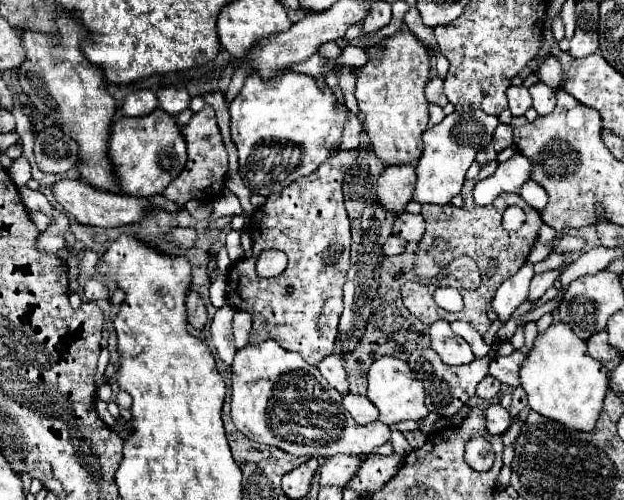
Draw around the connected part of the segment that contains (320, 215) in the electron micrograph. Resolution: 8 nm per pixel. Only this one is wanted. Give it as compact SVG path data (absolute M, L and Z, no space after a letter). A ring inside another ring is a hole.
M359 150L349 152L337 152L337 156L331 156L325 160L309 178L297 178L297 182L291 182L285 190L279 194L271 194L265 202L265 206L257 208L251 216L249 232L253 238L253 254L251 258L243 258L229 266L227 272L227 302L229 306L249 312L253 318L253 330L249 344L261 344L265 340L275 340L283 350L299 352L301 358L309 364L319 364L321 358L333 354L335 348L335 336L337 336L337 324L339 316L343 312L343 286L347 280L349 264L349 250L351 250L351 232L349 232L349 218L343 204L343 176L347 168L351 168L359 158ZM265 250L281 250L287 254L289 264L285 272L277 278L261 278L255 272L255 264L261 252ZM287 288L293 288L291 294L287 294Z

